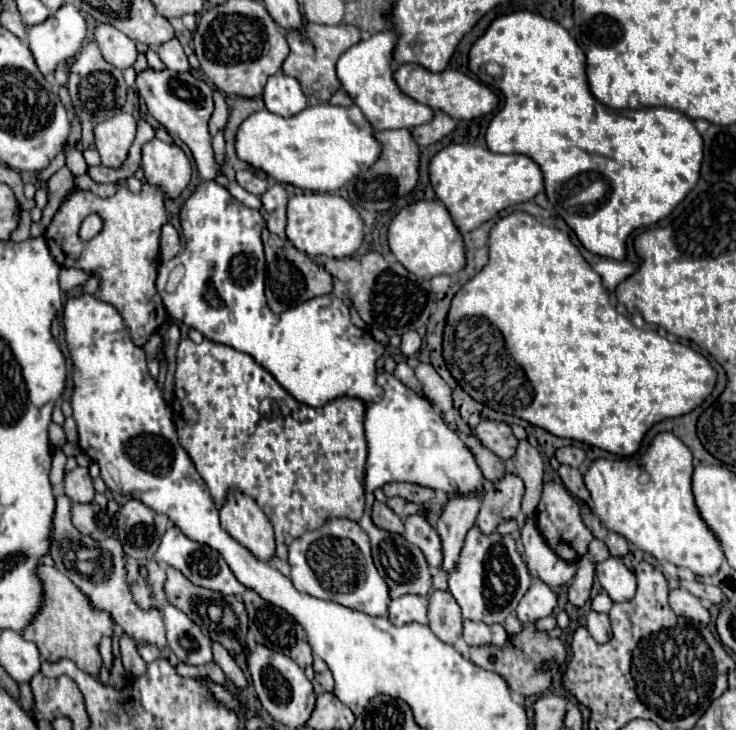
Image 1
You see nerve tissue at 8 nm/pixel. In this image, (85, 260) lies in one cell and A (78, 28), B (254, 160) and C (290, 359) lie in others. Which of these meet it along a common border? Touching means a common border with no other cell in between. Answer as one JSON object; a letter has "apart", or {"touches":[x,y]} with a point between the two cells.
{"A":"apart","B":"apart","C":{"touches":[157,291]}}

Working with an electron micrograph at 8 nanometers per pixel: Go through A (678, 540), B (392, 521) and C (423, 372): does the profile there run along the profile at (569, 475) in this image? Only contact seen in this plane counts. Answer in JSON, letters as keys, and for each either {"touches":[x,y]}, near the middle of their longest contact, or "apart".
{"A":{"touches":[586,488]},"B":"apart","C":"apart"}

